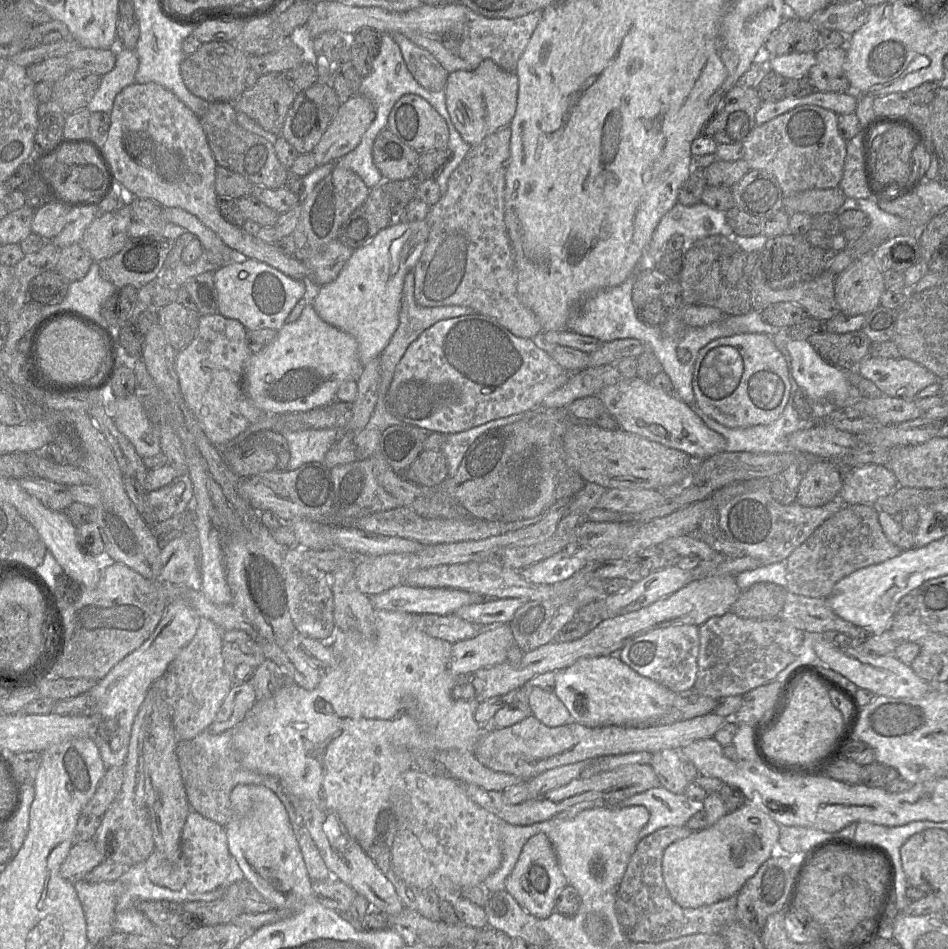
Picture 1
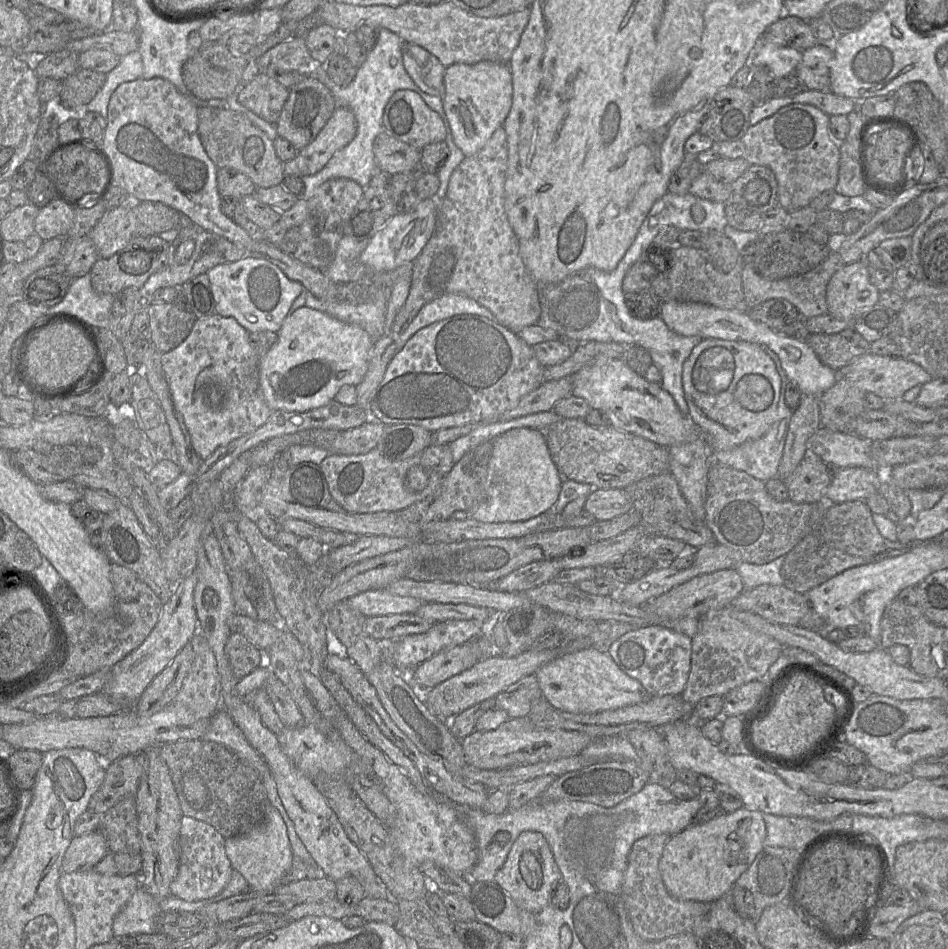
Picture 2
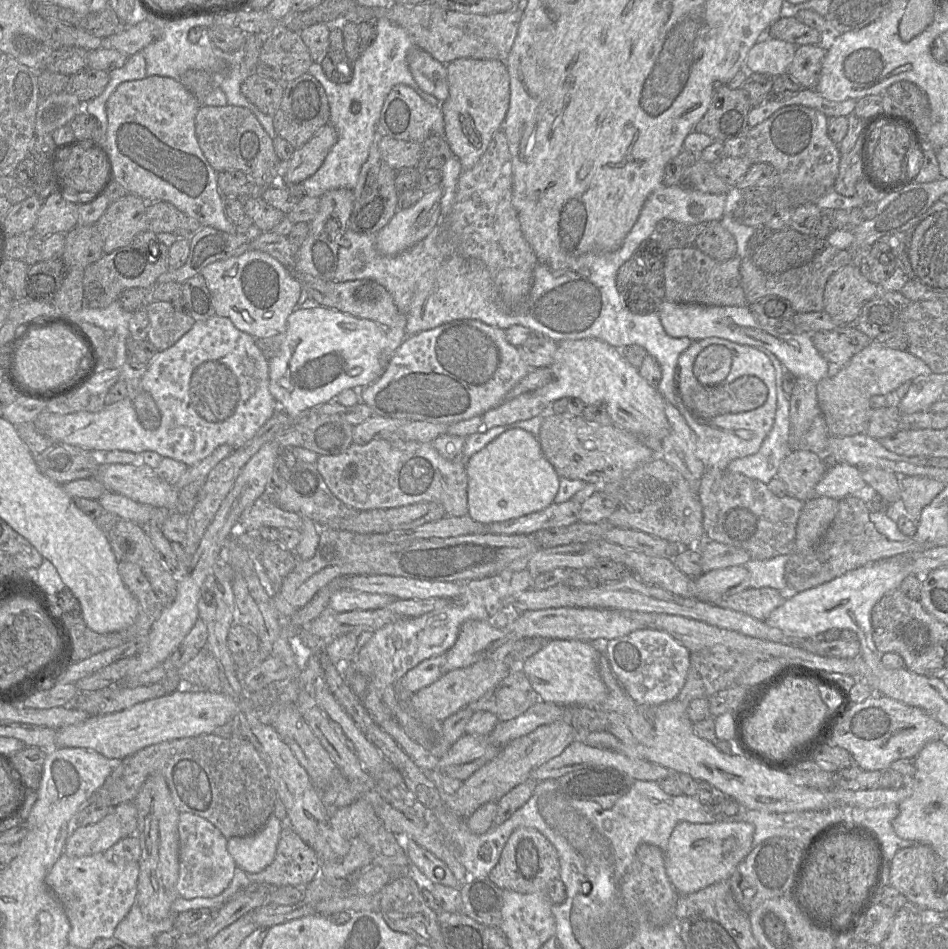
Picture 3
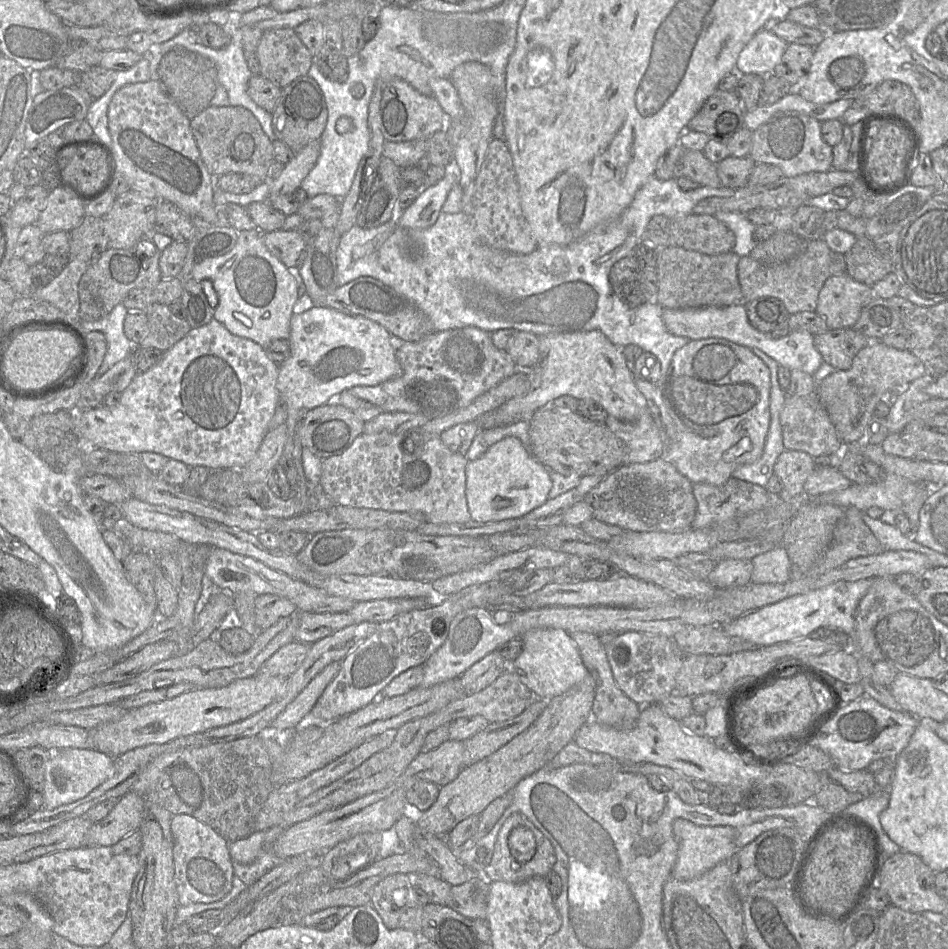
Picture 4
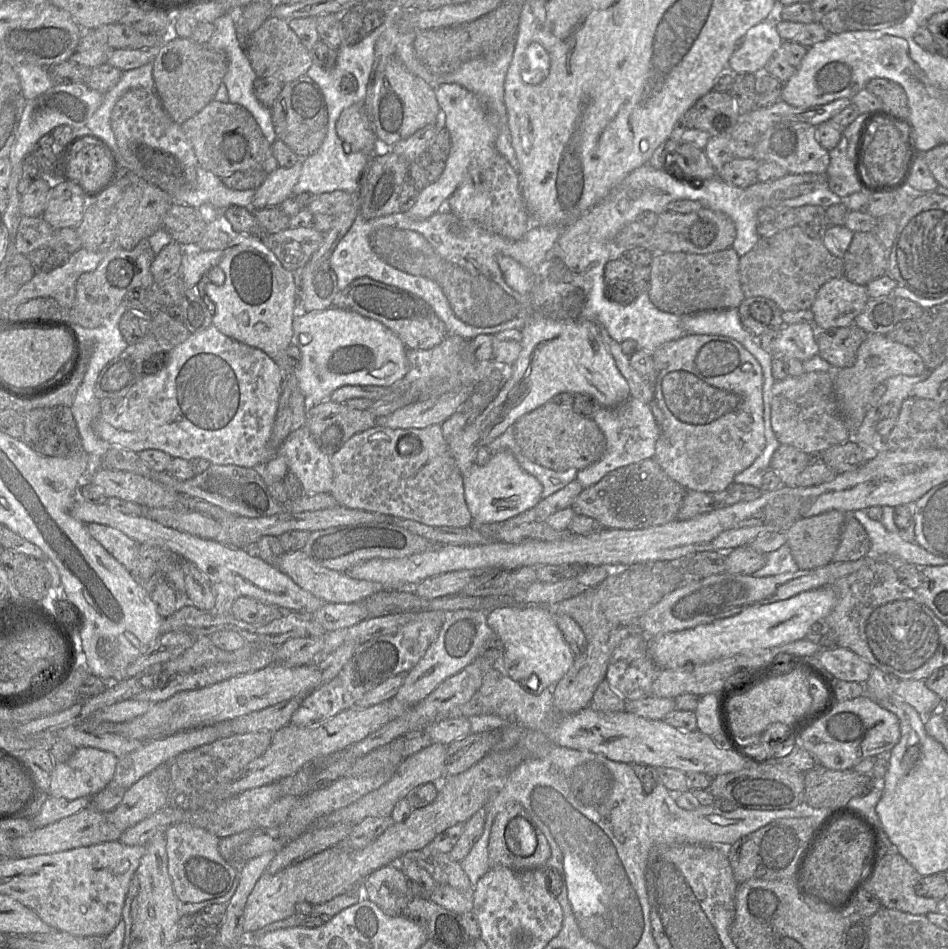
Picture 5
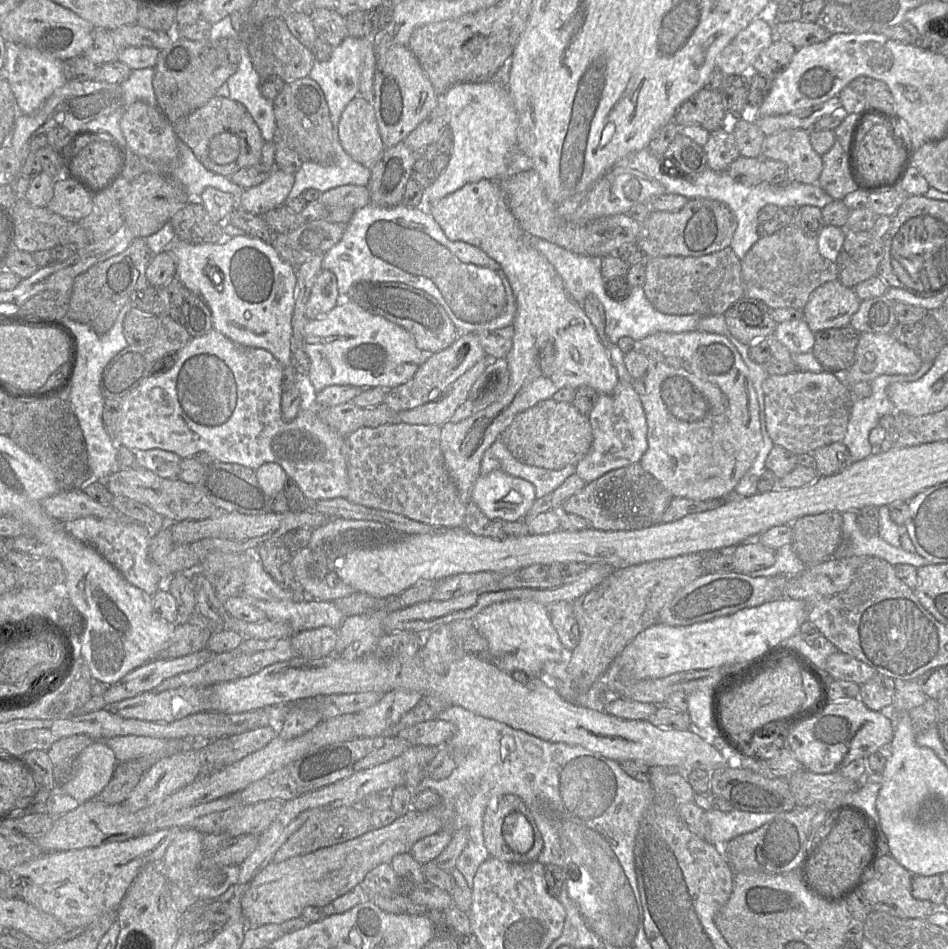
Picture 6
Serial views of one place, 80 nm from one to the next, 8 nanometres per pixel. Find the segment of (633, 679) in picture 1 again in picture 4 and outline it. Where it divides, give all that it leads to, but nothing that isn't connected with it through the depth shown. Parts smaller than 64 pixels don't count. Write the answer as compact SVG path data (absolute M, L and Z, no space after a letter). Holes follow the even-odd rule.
M532 629L521 637L522 651L508 664L508 670L515 673L537 700L549 701L580 682L588 672L580 652L569 633L561 629Z

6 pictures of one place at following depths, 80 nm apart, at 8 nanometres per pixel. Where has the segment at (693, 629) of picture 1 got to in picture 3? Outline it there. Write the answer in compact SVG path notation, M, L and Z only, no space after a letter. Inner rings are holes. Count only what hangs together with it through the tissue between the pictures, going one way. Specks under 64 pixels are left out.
M652 628L608 640L603 644L603 654L626 694L643 708L677 699L690 668L690 651L667 632Z

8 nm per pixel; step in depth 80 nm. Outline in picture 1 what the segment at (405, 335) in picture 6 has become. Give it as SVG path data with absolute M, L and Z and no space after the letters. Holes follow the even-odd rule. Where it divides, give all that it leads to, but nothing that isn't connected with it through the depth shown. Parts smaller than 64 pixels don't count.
M314 304L306 305L298 320L285 323L274 341L258 353L251 354L245 366L242 389L249 400L265 413L305 412L335 401L340 385L347 380L358 380L363 367L356 339L322 320Z

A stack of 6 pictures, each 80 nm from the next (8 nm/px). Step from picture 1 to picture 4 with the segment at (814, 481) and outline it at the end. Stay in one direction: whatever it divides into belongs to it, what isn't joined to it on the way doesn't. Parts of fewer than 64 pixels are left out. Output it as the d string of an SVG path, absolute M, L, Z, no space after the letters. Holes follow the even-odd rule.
M784 450L774 464L774 474L784 488L784 497L804 496L804 483L817 466L817 461L803 451Z

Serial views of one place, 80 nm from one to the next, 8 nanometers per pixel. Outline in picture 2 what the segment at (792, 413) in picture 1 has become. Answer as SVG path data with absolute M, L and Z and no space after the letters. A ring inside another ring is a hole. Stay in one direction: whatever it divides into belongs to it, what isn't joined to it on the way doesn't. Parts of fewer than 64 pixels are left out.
M766 349L766 352L774 361L777 371L781 377L781 389L778 403L777 419L772 424L770 429L760 438L749 440L730 450L718 451L712 454L713 461L715 463L723 464L733 469L743 471L763 482L767 482L768 480L776 478L778 476L778 468L783 457L786 438L793 413L785 400L785 388L786 385L790 382L790 379L783 369L777 354L769 349Z

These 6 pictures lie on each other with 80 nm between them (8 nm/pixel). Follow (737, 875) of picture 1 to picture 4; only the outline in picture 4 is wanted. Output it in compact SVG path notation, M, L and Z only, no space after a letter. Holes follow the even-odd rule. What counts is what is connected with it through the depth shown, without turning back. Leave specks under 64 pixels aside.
M678 818L673 822L673 833L679 849L671 877L679 881L689 881L701 876L718 863L728 861L738 850L735 845L737 830L731 826L699 826Z

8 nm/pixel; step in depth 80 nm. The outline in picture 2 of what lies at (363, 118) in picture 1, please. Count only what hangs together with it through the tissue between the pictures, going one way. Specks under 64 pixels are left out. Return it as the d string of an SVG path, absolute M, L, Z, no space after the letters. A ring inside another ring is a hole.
M337 106L315 139L298 151L300 176L319 172L337 151L354 139L356 132L357 122L352 110L345 106Z

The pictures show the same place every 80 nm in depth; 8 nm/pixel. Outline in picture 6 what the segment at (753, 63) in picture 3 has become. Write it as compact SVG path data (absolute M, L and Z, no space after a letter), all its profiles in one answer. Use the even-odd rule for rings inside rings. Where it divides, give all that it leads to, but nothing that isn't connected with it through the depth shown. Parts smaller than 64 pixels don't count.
M757 17L717 55L716 67L724 75L747 74L759 53L773 41L773 24Z

